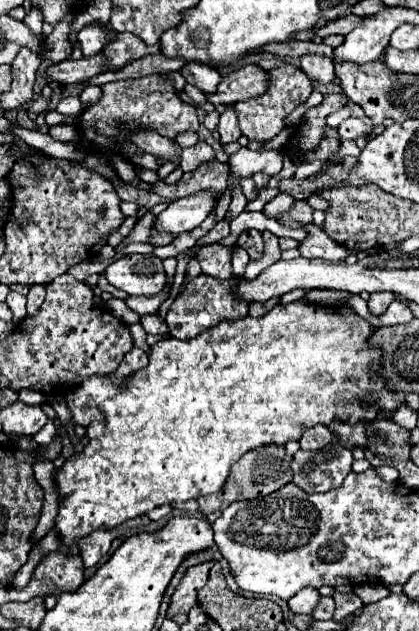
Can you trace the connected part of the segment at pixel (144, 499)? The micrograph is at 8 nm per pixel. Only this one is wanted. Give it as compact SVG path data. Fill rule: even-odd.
M294 301L288 305L276 305L272 311L268 311L266 315L254 319L254 317L242 317L236 321L224 321L218 323L216 327L202 331L198 337L194 339L162 339L156 345L150 347L148 353L148 367L136 371L136 375L130 377L126 391L118 393L116 397L104 401L104 405L100 407L106 415L106 423L90 423L88 427L88 439L90 443L84 447L84 451L72 459L68 459L64 463L64 467L60 471L56 471L56 485L60 487L60 513L56 517L56 529L62 533L62 551L76 551L76 543L78 539L70 539L68 533L92 533L96 529L112 529L118 527L120 523L144 515L154 507L160 507L164 503L174 503L174 501L188 501L194 499L198 495L210 495L222 489L228 473L230 473L230 465L234 461L238 461L246 451L262 447L262 445L286 445L288 441L298 441L302 431L306 427L312 425L330 425L332 421L340 419L342 423L360 423L360 419L372 421L376 419L376 411L380 411L380 407L384 407L384 411L396 411L400 407L400 401L396 397L394 391L388 391L386 387L386 379L378 373L380 371L380 347L372 347L372 343L368 343L368 339L372 337L374 327L364 321L352 307L348 305L340 305L336 307L336 311L324 311L324 307L312 307L312 303L304 303Z

